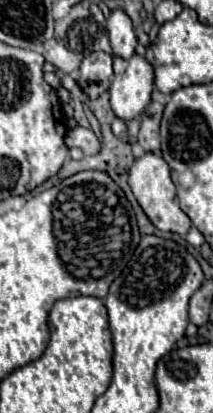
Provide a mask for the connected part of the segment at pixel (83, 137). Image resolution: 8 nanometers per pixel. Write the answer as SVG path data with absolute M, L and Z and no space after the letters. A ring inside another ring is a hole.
M76 126L66 134L66 146L68 148L78 146L78 148L82 148L82 152L86 156L100 152L100 140L96 138L96 134L90 128L82 128L82 126Z

